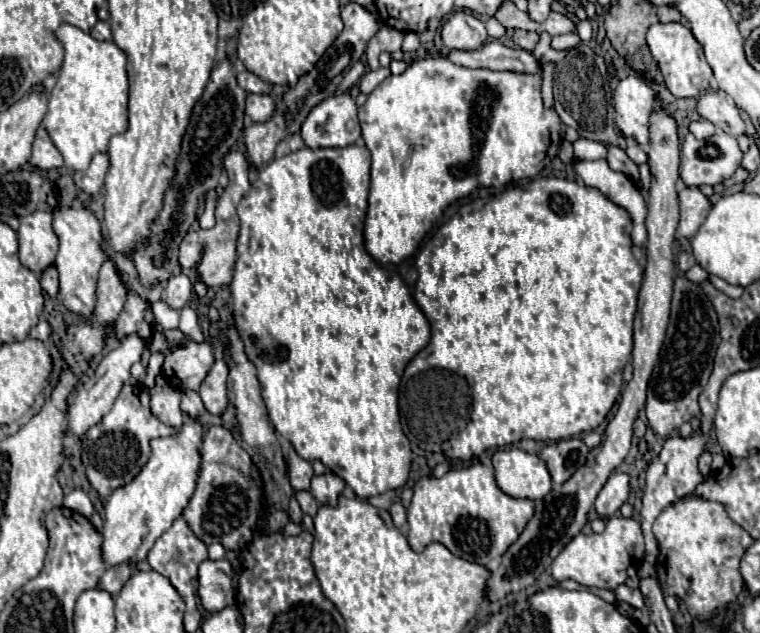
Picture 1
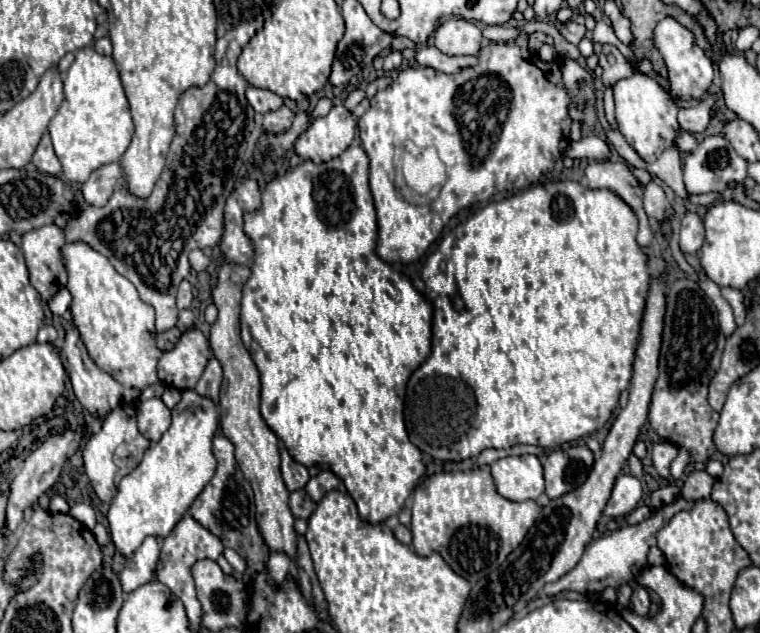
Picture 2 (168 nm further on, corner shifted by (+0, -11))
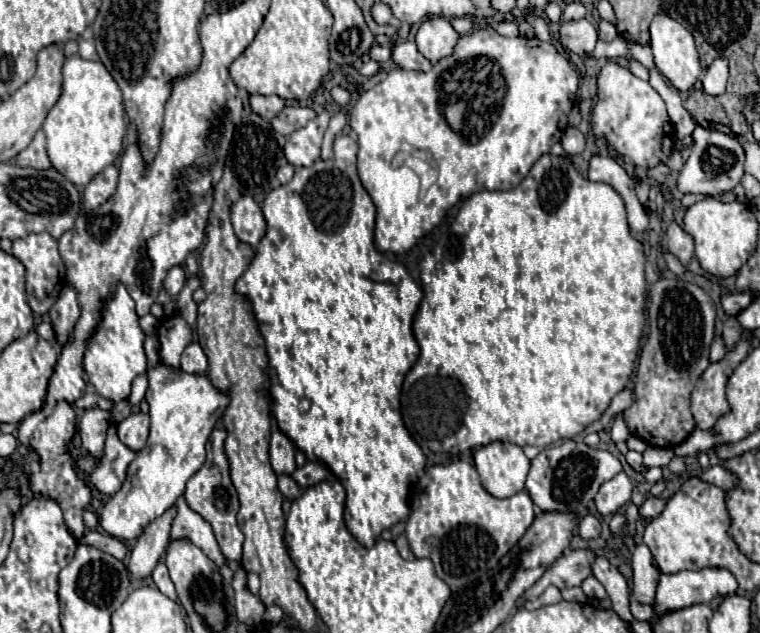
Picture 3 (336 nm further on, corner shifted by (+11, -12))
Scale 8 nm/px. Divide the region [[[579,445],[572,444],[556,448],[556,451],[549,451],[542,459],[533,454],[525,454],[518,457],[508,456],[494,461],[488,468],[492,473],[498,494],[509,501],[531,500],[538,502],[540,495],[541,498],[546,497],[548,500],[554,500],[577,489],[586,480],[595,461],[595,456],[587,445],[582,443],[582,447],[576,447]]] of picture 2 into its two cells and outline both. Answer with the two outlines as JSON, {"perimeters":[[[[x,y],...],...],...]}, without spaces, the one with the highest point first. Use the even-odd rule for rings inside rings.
{"perimeters":[[[[585,443],[566,445],[549,451],[542,458],[545,481],[544,497],[554,500],[577,489],[593,468],[595,456]]],[[[536,455],[504,457],[489,465],[498,494],[509,501],[538,502],[545,494],[542,459]]]]}

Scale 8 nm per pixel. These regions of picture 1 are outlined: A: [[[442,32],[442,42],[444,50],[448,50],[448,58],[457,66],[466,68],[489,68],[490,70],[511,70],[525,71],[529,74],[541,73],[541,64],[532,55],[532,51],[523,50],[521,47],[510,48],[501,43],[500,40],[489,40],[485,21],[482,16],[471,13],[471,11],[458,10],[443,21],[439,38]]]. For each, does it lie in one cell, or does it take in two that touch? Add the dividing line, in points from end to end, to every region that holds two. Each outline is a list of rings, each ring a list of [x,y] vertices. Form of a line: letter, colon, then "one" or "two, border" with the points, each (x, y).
A: two, border (488, 39), (475, 49), (448, 50)

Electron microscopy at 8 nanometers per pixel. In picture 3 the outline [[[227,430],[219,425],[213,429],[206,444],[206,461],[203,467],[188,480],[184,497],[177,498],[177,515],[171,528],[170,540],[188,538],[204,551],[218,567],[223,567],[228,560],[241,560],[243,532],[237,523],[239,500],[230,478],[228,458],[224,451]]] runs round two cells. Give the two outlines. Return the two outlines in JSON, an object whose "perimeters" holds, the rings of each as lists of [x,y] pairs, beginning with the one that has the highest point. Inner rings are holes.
{"perimeters":[[[[219,425],[213,429],[211,437],[209,437],[209,441],[206,444],[206,461],[203,467],[188,480],[184,490],[184,500],[186,500],[189,508],[201,514],[211,524],[222,554],[228,560],[233,561],[241,560],[244,535],[237,523],[236,516],[239,510],[239,500],[230,478],[230,467],[224,451],[224,443],[227,436],[228,432],[223,426]]],[[[184,497],[177,498],[176,506],[177,515],[171,528],[170,540],[188,538],[218,567],[225,566],[228,558],[222,554],[211,524],[201,514],[189,508]]]]}

